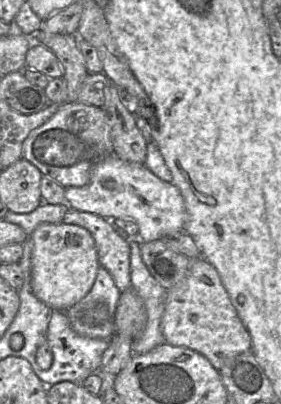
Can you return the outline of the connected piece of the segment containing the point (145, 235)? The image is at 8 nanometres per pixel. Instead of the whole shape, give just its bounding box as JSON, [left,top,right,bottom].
[65,154,186,242]

